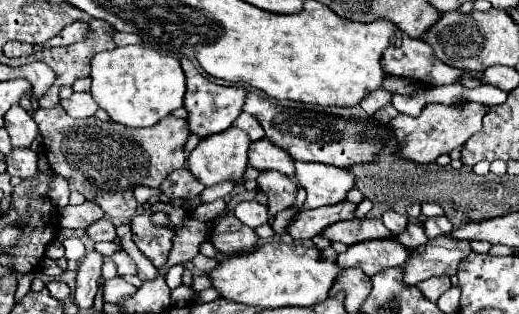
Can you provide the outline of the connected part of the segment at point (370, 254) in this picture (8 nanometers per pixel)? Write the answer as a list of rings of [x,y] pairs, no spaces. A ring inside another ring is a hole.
[[[375,240],[375,242],[359,242],[349,246],[347,252],[339,254],[337,264],[341,268],[357,266],[367,276],[375,276],[379,270],[401,266],[407,258],[407,250],[397,240]]]

